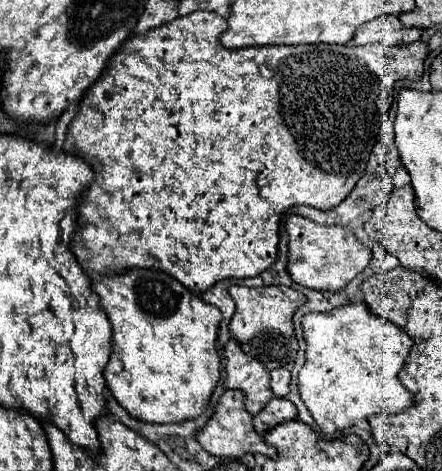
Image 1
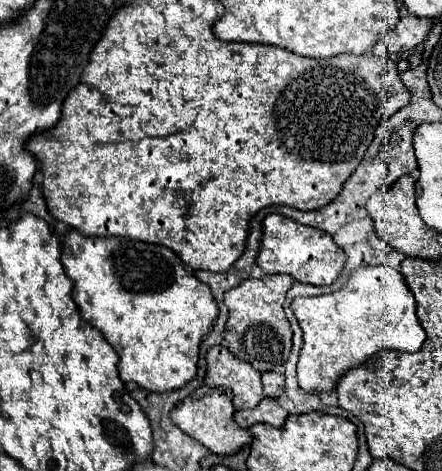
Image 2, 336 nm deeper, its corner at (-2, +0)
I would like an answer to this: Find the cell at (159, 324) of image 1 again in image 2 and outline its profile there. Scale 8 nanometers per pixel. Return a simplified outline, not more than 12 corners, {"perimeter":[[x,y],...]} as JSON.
{"perimeter":[[69,229],[61,263],[121,381],[197,373],[219,315],[163,245]]}

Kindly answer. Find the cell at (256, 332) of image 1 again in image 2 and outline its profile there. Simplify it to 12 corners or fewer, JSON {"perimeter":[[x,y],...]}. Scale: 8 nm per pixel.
{"perimeter":[[245,279],[225,295],[225,345],[259,373],[291,351],[293,279]]}

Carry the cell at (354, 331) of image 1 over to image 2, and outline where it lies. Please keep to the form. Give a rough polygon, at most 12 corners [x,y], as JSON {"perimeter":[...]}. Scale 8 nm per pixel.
{"perimeter":[[387,265],[297,297],[297,377],[333,391],[381,349],[425,341],[411,289]]}

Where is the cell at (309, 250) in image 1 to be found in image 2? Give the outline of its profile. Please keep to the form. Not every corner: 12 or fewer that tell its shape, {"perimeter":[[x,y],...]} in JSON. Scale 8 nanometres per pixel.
{"perimeter":[[267,215],[257,265],[331,285],[345,253],[329,233]]}

